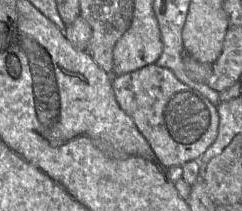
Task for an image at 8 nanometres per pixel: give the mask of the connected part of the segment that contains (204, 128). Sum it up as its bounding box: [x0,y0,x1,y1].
[112,63,218,167]

